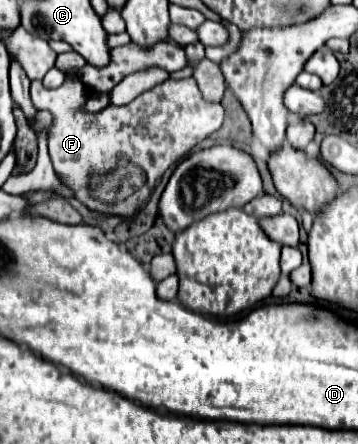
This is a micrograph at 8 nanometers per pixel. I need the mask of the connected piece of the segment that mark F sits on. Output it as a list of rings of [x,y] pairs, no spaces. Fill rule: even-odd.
[[[203,59],[197,65],[193,77],[167,79],[161,85],[135,97],[131,103],[119,107],[109,105],[99,113],[83,111],[83,105],[89,99],[89,91],[77,77],[67,77],[63,87],[59,89],[45,89],[41,81],[31,83],[34,107],[37,110],[45,110],[37,113],[37,125],[33,125],[33,129],[39,133],[43,127],[51,125],[49,157],[53,161],[55,173],[61,177],[63,185],[73,191],[73,197],[77,201],[81,201],[87,209],[97,211],[101,215],[115,215],[131,221],[143,209],[145,201],[155,189],[157,179],[161,179],[163,173],[181,157],[185,157],[197,143],[201,143],[207,135],[215,133],[221,127],[223,107],[221,103],[211,103],[211,101],[221,101],[225,91],[225,81],[219,65],[215,65],[209,59]],[[47,111],[53,115],[53,123]],[[121,159],[135,161],[145,171],[147,183],[123,203],[115,203],[115,205],[97,203],[95,199],[89,197],[87,191],[89,175],[95,171],[103,171],[103,173],[113,171]]]

